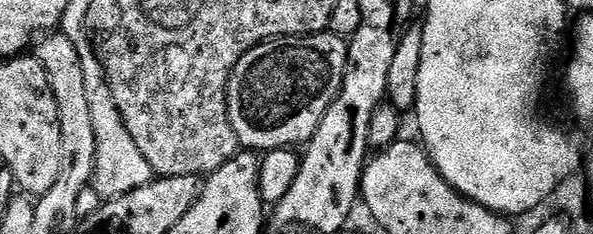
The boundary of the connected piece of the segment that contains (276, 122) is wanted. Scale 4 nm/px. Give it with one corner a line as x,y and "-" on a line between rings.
331,30
315,32
312,36
280,36
277,40
263,40
261,44
254,46
246,54
242,54
238,66
234,66
234,70
230,74
230,82
228,83
228,113
230,114
230,126
234,126
234,134
240,139
241,145
243,145
245,149
255,150
260,154
270,153
275,148
295,149
297,147
296,144
300,144
299,146
307,145
308,141
312,139
314,130
318,130
318,122
322,122
322,114
326,114
330,102
334,102
334,98
342,86
347,57
348,45
345,37
335,36

